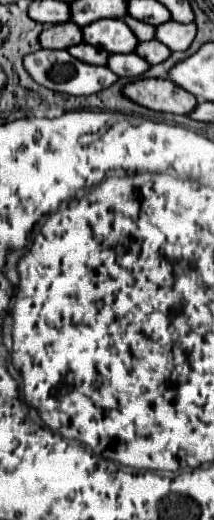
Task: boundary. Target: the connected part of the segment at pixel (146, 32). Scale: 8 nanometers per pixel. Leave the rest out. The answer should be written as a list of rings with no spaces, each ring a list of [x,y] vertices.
[[[137,19],[127,21],[127,25],[129,25],[129,27],[131,27],[131,31],[137,35],[137,39],[139,39],[139,41],[155,39],[155,27],[153,27],[153,25],[143,23],[143,21],[137,21]]]

